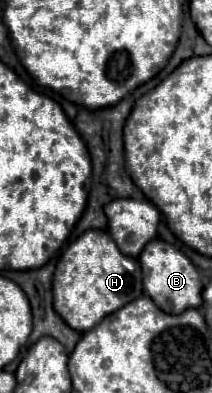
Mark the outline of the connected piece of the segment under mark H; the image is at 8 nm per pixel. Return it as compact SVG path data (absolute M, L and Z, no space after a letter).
M85 231L65 249L53 277L53 305L61 319L83 333L95 327L105 315L125 307L143 295L141 265L129 259L103 231Z

